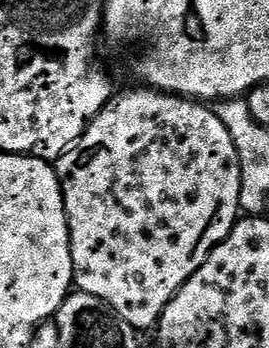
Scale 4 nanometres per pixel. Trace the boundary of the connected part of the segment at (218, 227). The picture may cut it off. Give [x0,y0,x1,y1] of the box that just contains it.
[56,89,240,332]

